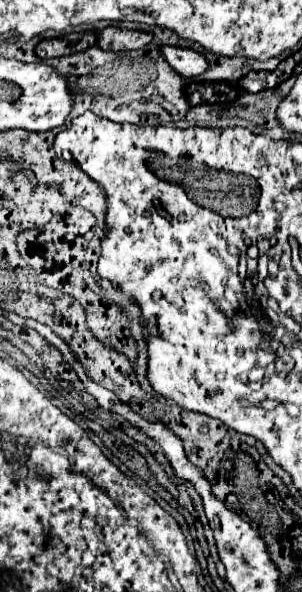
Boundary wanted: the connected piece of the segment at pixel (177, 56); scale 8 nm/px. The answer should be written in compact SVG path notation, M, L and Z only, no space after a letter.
M162 46L162 54L168 60L168 64L184 78L198 78L200 74L204 74L210 68L210 62L192 48Z

